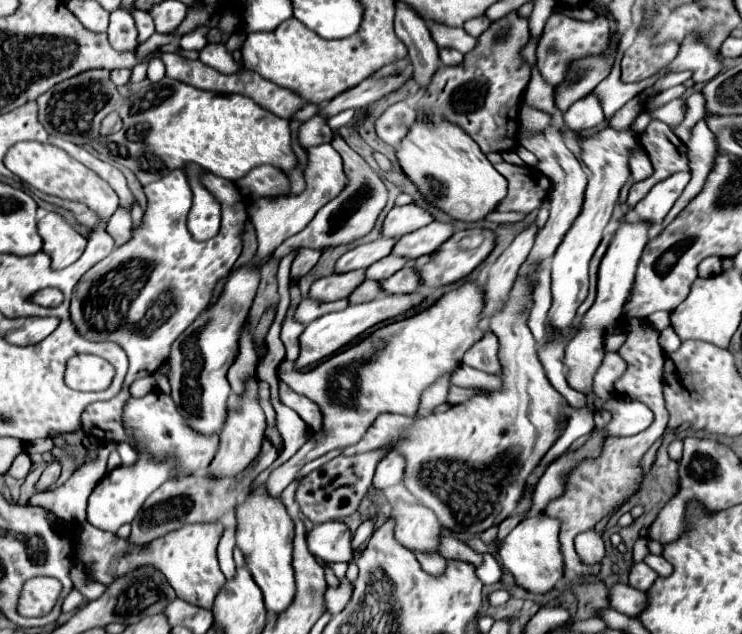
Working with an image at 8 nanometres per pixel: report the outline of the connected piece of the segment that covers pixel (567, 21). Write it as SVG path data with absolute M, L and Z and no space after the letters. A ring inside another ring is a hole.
M551 14L551 18L545 24L545 30L539 38L537 44L537 66L543 74L543 78L551 84L557 86L571 60L583 58L583 56L593 56L593 54L603 54L609 46L609 36L611 36L611 26L607 18L595 18L591 22L579 22L573 18L557 18L557 14Z

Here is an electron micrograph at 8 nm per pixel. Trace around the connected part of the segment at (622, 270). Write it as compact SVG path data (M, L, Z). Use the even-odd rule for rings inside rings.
M621 220L621 226L615 232L613 242L609 244L609 250L601 262L599 268L599 288L597 288L597 298L595 304L585 312L585 316L579 320L577 324L577 332L575 336L569 340L569 344L565 346L565 356L563 356L563 364L565 364L565 380L569 384L569 388L589 394L591 392L591 384L593 384L593 376L605 356L605 328L613 322L619 320L621 308L631 292L633 286L633 278L635 278L635 270L637 270L637 262L641 258L641 252L647 244L647 232L649 232L649 224L639 222L639 224L631 224L627 220Z

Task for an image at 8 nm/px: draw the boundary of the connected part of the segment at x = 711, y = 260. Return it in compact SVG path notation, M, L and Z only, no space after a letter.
M709 256L707 260L703 260L697 268L697 274L699 278L707 278L707 276L713 276L713 274L719 274L721 272L721 258L719 256Z

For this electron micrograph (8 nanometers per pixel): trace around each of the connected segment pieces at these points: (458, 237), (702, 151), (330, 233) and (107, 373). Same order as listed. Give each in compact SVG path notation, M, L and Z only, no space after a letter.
M471 228L471 230L455 232L451 236L451 240L447 240L443 244L443 248L439 248L435 254L421 256L415 260L415 264L419 266L423 286L441 288L441 286L447 286L447 284L453 284L453 282L467 278L491 254L491 250L495 248L495 240L497 240L495 232L487 230L487 228Z
M701 120L697 122L697 126L693 128L693 136L691 136L691 146L689 146L689 166L691 166L691 180L687 184L687 188L683 190L683 194L677 199L669 214L665 217L661 225L660 233L676 218L676 216L689 204L691 198L695 198L701 190L701 186L705 184L709 172L713 170L713 162L717 156L717 148L715 148L715 134L709 130L707 122Z
M335 134L335 140L331 144L343 156L343 168L345 168L345 174L347 174L347 184L339 192L339 196L335 196L331 202L327 202L315 214L315 218L307 224L305 230L287 238L283 244L279 244L279 248L275 248L275 258L283 258L283 256L287 256L289 252L293 252L295 248L301 248L301 246L315 248L315 250L325 250L325 248L337 248L337 246L349 244L353 240L359 240L373 230L379 214L383 212L383 208L387 204L387 188L385 188L383 180L379 178L379 174L353 148L349 148L349 144L339 134Z
M79 354L67 362L64 376L67 386L73 390L101 392L109 388L115 368L99 356Z

